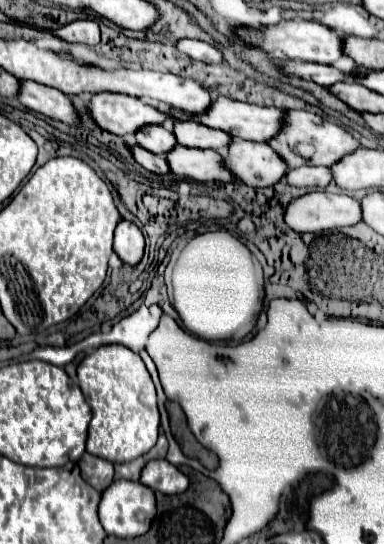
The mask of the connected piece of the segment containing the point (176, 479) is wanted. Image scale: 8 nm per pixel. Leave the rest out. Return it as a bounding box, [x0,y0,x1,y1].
[140,459,188,495]

